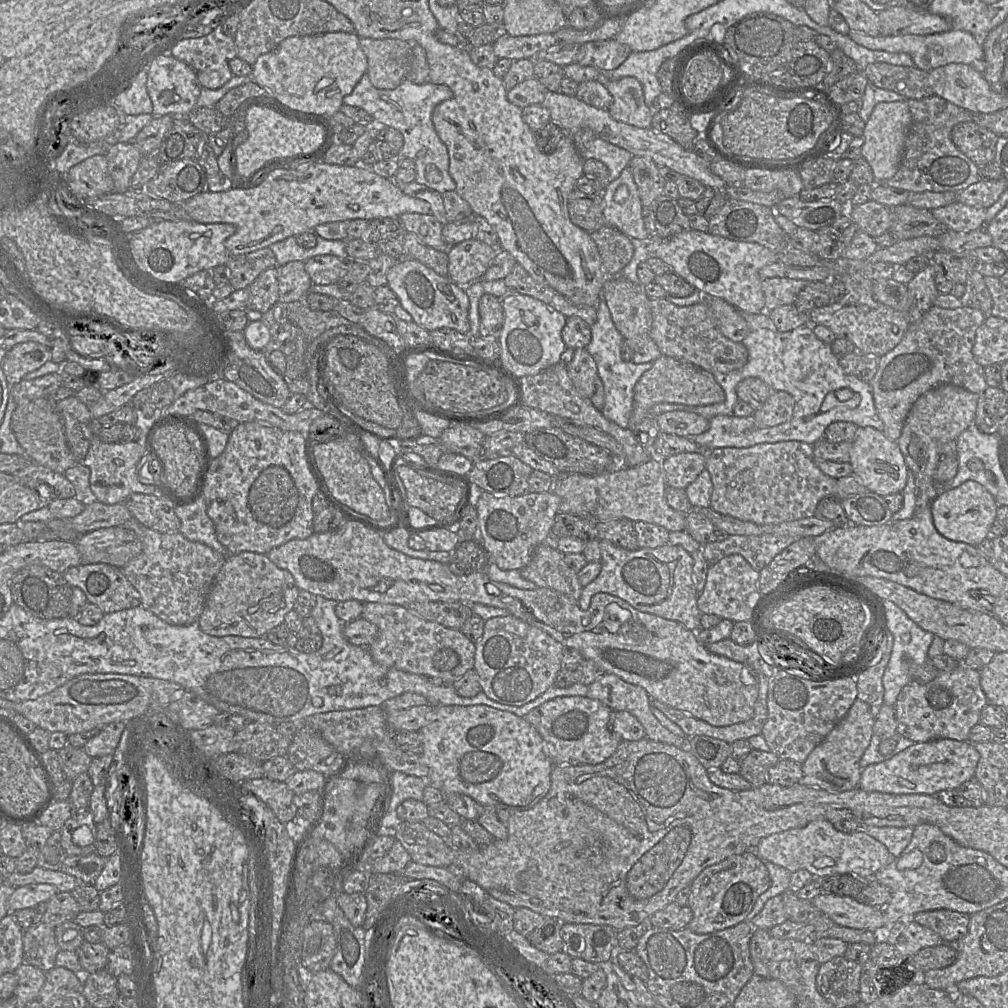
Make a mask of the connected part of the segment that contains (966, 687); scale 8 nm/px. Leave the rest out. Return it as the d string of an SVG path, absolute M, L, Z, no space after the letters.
M958 663L950 671L939 671L939 674L927 684L910 682L903 687L894 705L897 733L914 743L937 739L968 741L971 728L978 724L981 711L987 704L988 700L980 685L980 670Z

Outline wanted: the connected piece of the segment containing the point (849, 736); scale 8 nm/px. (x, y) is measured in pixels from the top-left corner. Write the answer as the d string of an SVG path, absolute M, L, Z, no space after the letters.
M856 699L846 716L818 744L802 764L803 777L799 784L828 792L845 792L859 787L862 767L860 760L870 744L875 717L867 703Z

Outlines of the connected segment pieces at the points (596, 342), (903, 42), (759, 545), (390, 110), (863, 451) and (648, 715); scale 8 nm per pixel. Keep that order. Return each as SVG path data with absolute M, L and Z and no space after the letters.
M604 299L598 303L597 318L591 326L591 341L585 347L586 351L596 362L597 373L604 387L604 406L601 413L608 420L622 428L628 428L629 418L632 412L633 391L640 377L648 371L654 362L635 364L632 361L625 362L621 358L620 348L624 339L615 327L609 308Z
M950 30L928 35L898 36L869 36L862 32L850 31L848 36L855 43L870 50L908 54L912 58L914 66L926 72L950 63L970 65L974 60L984 59L983 45L972 34L962 30Z
M774 534L728 535L725 539L705 544L702 551L709 566L726 556L740 554L759 572L782 550L800 538L803 537Z
M365 73L353 91L344 96L343 104L365 110L375 125L385 125L398 130L403 136L403 146L399 156L412 159L415 163L415 182L425 185L441 195L454 191L456 184L449 174L449 155L445 144L439 138L432 121L432 113L437 105L451 99L452 90L446 85L432 83L414 84L404 79L395 89L375 88Z
M871 426L858 427L852 440L849 463L852 474L860 479L866 489L881 497L901 493L906 485L909 468L897 442Z
M605 673L596 679L593 683L588 685L587 697L602 702L612 711L627 711L631 713L643 725L646 737L650 740L665 743L678 748L687 748L687 739L689 739L687 736L676 736L668 729L666 729L654 716L651 711L652 699L649 697L646 690L642 687L628 683L615 674Z

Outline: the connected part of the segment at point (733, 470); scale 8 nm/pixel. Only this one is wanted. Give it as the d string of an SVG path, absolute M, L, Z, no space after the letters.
M785 441L778 443L760 443L748 448L716 448L706 453L706 469L710 473L712 480L712 494L710 498L710 507L716 512L728 515L739 520L753 522L758 525L779 524L790 522L803 518L813 517L818 503L827 496L835 496L835 485L837 479L824 474L816 465L813 455L813 445L800 441Z

